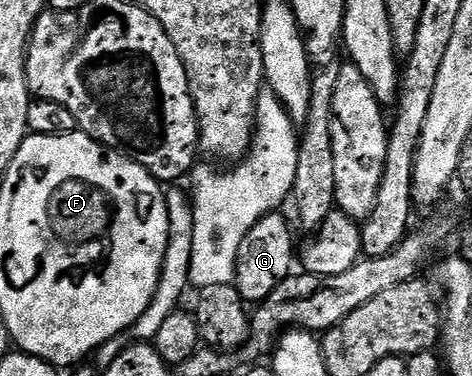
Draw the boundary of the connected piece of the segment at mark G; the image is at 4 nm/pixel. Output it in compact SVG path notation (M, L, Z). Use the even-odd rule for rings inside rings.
M283 211L269 212L242 238L242 246L238 246L236 259L236 294L241 301L252 306L259 306L267 300L270 294L287 276L293 275L292 259L297 259L298 244L292 241L292 228L283 216ZM252 303L252 304L251 304Z

